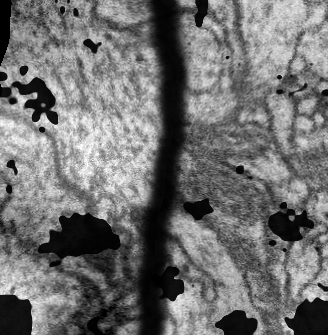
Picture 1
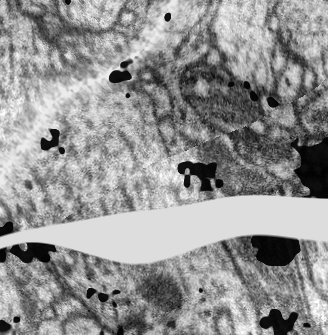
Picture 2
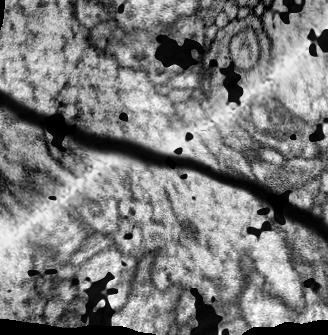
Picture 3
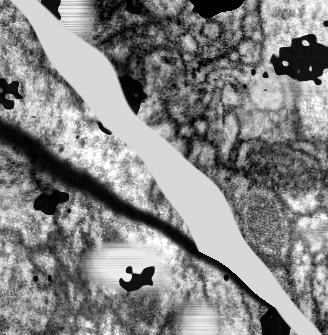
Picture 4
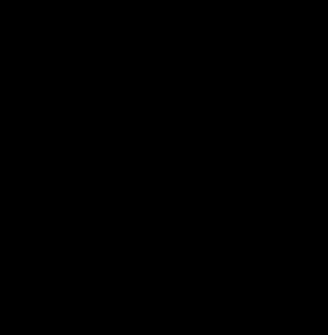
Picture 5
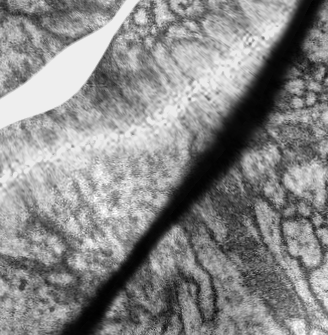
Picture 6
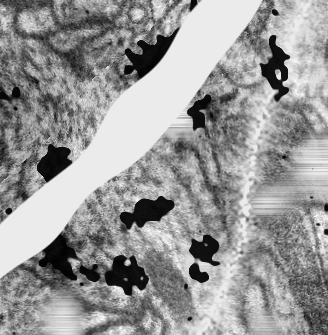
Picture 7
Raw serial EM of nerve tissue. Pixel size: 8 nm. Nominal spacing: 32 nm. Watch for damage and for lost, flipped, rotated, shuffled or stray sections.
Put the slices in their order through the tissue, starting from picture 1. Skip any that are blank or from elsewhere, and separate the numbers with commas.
1, 4, 6, 7, 2, 3

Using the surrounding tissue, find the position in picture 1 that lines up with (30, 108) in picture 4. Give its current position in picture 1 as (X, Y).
(79, 54)

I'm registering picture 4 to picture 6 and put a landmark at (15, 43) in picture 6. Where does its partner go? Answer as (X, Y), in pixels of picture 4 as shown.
(43, 112)

